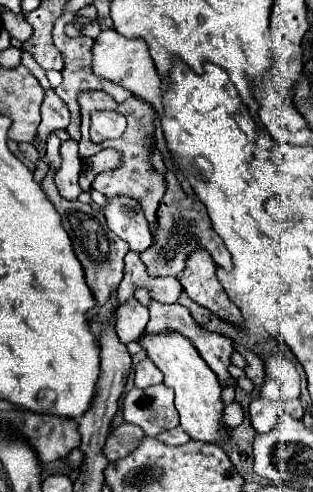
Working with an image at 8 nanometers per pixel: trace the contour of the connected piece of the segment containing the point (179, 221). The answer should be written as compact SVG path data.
M168 169L166 172L167 192L165 192L162 201L160 201L160 207L156 211L158 225L156 225L156 233L154 233L154 243L152 243L152 247L148 247L148 251L140 253L140 259L146 265L148 275L156 277L158 275L158 265L184 265L188 255L192 251L196 251L198 247L206 249L212 255L214 263L232 263L230 253L224 247L224 241L212 229L210 217L208 217L202 201L198 201L194 197L188 197L182 191L174 171Z

